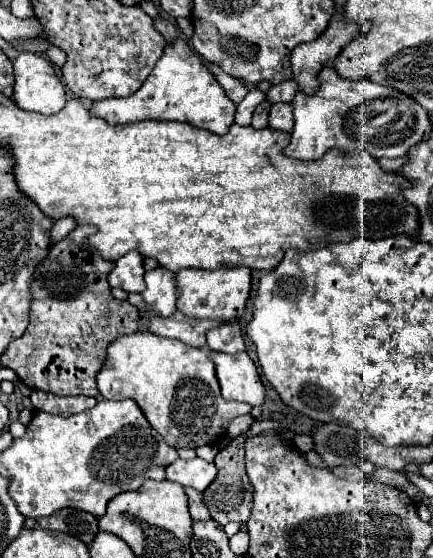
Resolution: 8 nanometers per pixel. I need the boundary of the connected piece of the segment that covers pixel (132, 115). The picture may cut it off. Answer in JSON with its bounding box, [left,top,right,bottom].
[90,40,236,134]

